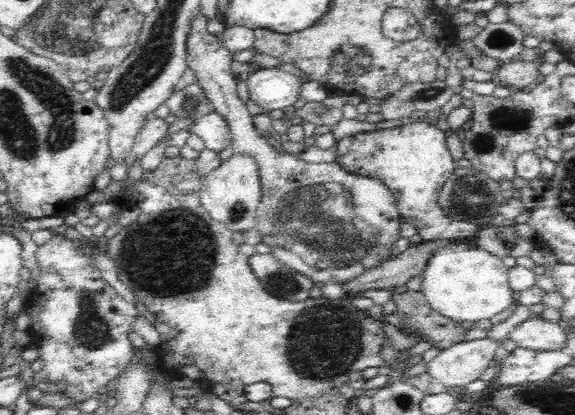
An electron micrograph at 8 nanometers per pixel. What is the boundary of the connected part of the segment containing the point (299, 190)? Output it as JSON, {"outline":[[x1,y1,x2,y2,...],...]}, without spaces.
{"outline":[[196,17,192,35,187,41,187,64,195,71,196,78,206,90,213,111,228,125,233,153,250,157,256,162,261,199,254,229,262,235,261,242,271,246,272,254,284,265,307,275,319,285,354,279,364,269,370,269,390,256,388,247,400,238,402,223,392,192,376,179,345,172,336,162,309,163,271,145,270,138,256,129,247,103,237,95,237,76,234,76,230,68,232,52,223,46,220,37,214,37,207,31,207,25,204,17]]}

